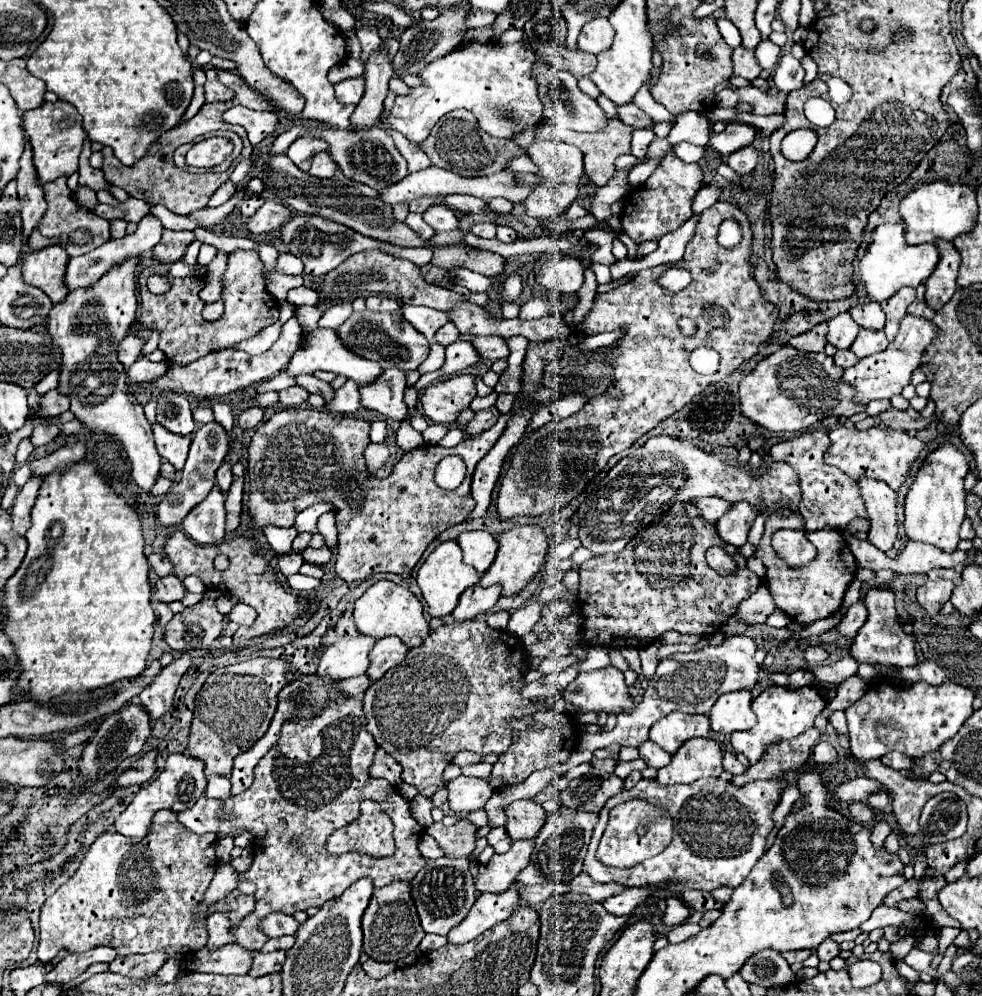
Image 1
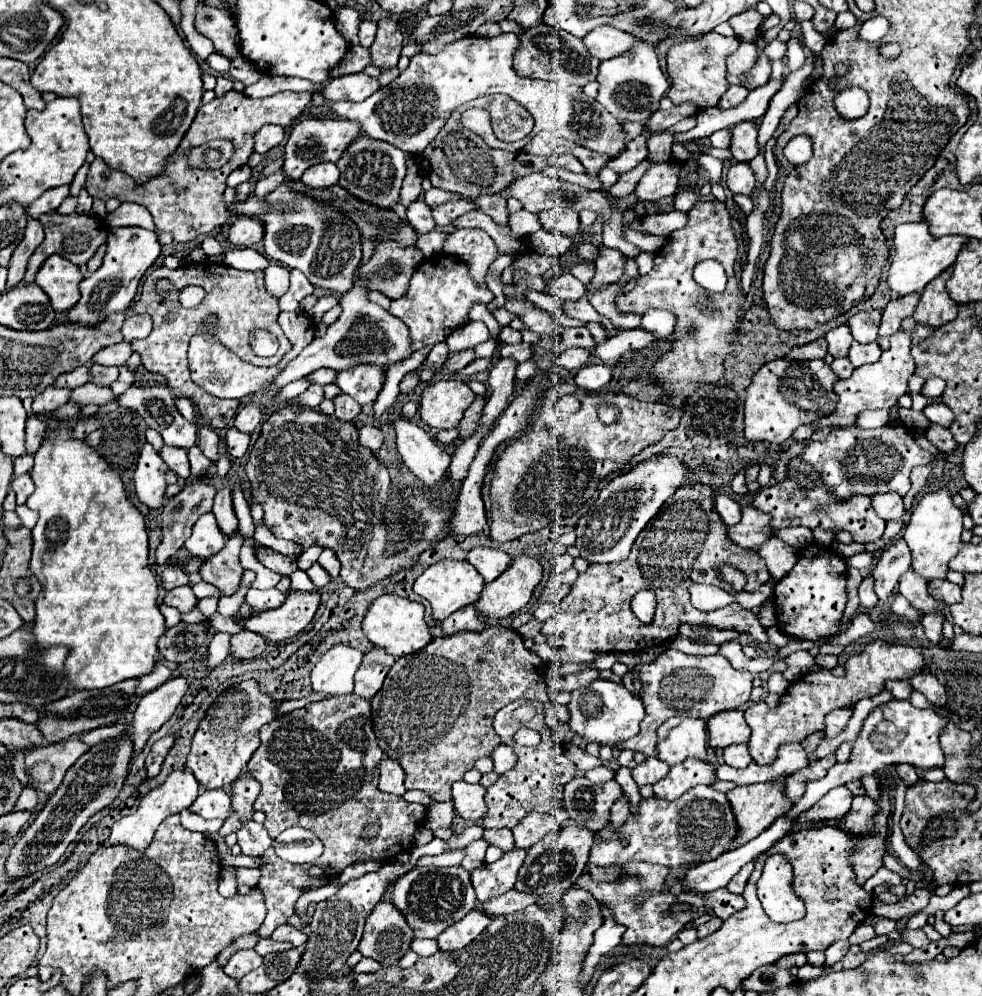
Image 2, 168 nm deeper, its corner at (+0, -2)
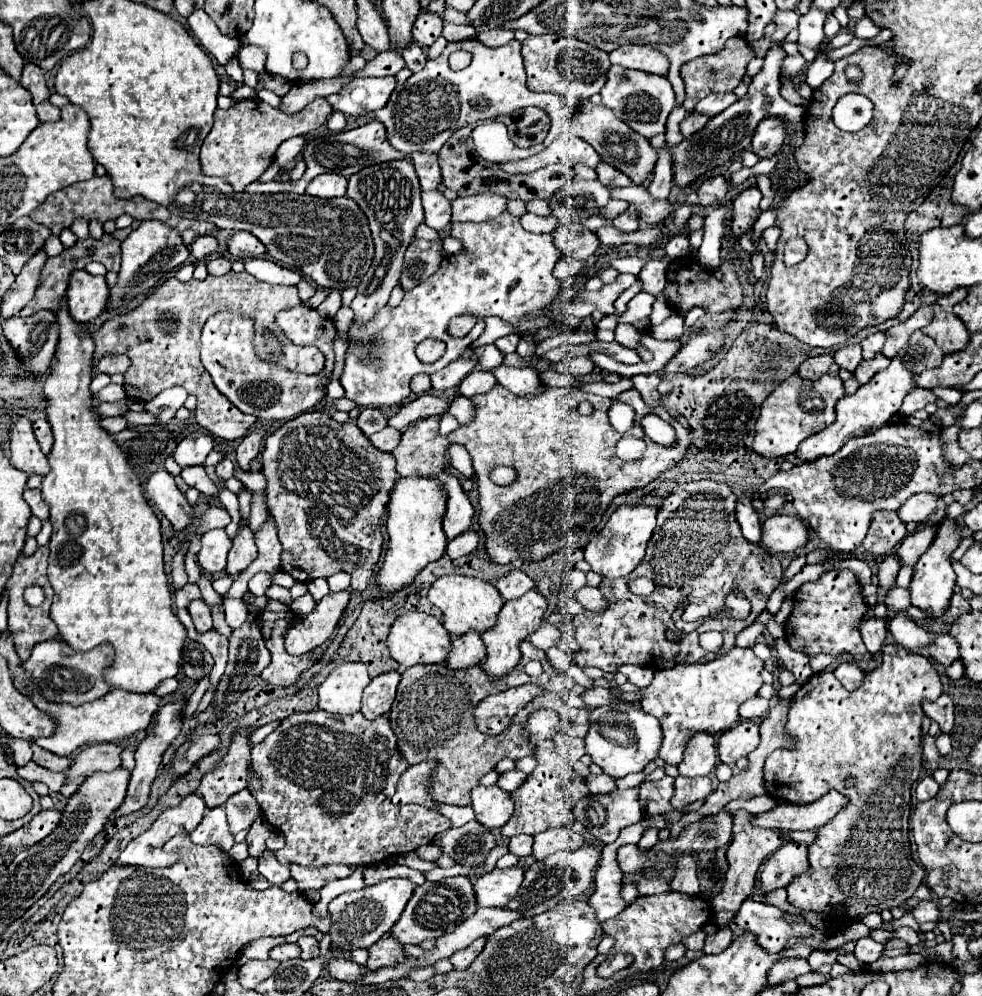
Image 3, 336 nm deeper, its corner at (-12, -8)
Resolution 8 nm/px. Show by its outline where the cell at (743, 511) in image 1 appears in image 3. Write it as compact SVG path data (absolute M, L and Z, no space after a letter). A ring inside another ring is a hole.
M771 516L763 524L763 548L769 552L789 554L803 548L809 528L799 516Z

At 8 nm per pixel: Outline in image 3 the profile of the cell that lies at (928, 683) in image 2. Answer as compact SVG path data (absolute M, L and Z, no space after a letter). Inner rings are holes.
M947 694L939 696L935 702L925 702L923 712L929 720L939 724L939 730L943 734L951 732L951 728L953 728L953 702Z

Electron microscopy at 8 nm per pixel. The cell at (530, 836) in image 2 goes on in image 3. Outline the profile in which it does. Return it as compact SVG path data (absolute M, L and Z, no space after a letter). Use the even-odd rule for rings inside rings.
M569 826L551 828L551 830L545 830L535 836L533 856L535 856L535 860L545 860L547 856L561 852L561 850L573 852L575 848L581 848L581 844L585 844L585 838L577 832L573 832Z

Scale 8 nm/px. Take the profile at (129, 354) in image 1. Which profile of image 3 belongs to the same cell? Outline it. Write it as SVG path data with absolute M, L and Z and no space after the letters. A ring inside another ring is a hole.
M107 354L107 356L103 356L101 360L99 360L99 364L97 364L97 370L99 372L105 372L105 374L123 374L123 372L127 372L127 368L129 368L129 358L127 356L119 356L119 354Z

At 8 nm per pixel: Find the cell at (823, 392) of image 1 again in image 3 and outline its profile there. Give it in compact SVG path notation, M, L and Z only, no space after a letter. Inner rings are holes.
M797 374L789 376L781 386L775 388L773 394L767 396L761 406L753 450L765 458L781 458L793 454L807 436L821 432L835 420L835 404L843 396L843 382L835 376L823 376L815 382L803 380Z

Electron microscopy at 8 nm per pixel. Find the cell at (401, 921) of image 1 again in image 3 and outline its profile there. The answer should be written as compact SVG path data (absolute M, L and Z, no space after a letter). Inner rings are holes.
M385 934L367 952L369 952L369 960L365 964L367 970L377 970L381 966L393 966L407 958L403 952L403 944L397 944L397 940L391 934Z

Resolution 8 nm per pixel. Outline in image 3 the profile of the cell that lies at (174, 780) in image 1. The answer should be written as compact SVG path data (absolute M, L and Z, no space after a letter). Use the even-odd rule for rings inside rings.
M191 794L191 796L183 798L179 806L165 810L147 832L143 832L135 840L131 840L127 844L127 848L121 852L117 864L119 866L147 866L147 868L167 868L167 866L173 866L179 860L179 854L177 852L165 852L163 844L167 840L171 840L175 834L181 834L181 832L189 834L189 832L193 832L193 828L197 828L197 824L201 822L203 812L205 812L205 802L203 802L201 796Z

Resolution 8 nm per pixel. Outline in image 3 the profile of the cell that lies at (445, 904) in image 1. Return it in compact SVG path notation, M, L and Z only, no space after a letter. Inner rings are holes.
M455 876L455 878L445 878L441 882L425 882L419 888L415 888L405 912L401 914L391 934L397 938L399 944L419 944L427 938L435 940L451 932L457 924L467 920L475 910L477 910L477 902L469 878Z

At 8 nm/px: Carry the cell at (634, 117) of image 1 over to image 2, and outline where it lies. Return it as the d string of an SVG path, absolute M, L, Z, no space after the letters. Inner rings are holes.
M681 104L681 106L673 106L671 110L657 110L653 112L653 118L647 120L647 134L645 136L653 136L653 134L659 134L659 132L665 132L669 130L673 124L677 124L679 120L687 118L687 116L693 116L697 114L699 110L691 104Z

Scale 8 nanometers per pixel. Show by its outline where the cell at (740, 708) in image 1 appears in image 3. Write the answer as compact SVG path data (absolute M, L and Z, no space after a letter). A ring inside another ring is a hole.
M741 722L729 732L723 732L717 744L717 752L721 762L735 764L739 758L749 756L759 746L759 724L757 722Z

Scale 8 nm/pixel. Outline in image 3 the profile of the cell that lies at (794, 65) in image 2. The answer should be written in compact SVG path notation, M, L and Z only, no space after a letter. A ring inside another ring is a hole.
M813 2L809 4L809 12L799 18L799 42L817 50L819 44L823 42L823 24L825 24L827 12L817 8Z

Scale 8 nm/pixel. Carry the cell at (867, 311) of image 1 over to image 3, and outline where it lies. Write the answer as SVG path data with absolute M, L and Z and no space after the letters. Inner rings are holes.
M877 332L877 334L871 334L867 336L863 342L861 342L861 348L863 348L863 360L871 360L885 344L885 334L883 332Z

